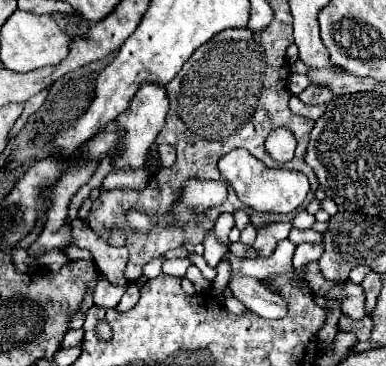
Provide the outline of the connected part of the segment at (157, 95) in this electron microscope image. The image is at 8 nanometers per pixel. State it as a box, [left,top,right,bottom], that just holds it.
[114,85,168,171]

